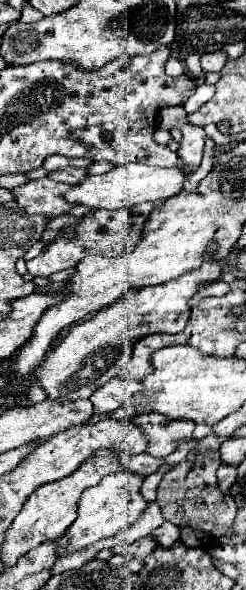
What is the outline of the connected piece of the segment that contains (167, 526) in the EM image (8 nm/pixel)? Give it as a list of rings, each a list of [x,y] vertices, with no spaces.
[[[163,522],[157,530],[151,532],[153,538],[157,538],[157,542],[161,546],[171,546],[175,542],[179,542],[179,526],[171,524],[171,522]]]

